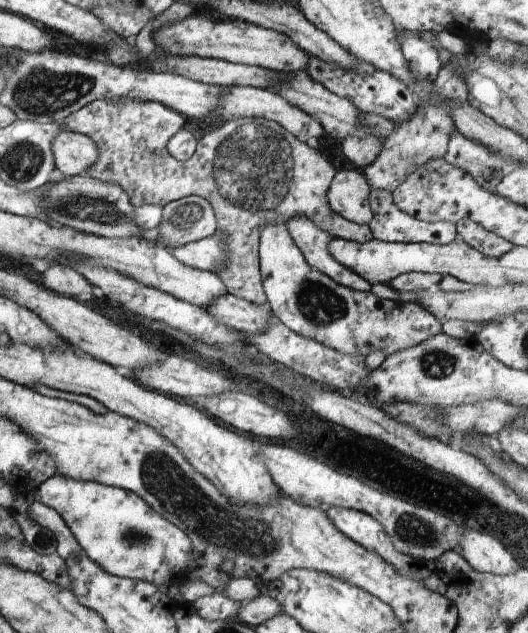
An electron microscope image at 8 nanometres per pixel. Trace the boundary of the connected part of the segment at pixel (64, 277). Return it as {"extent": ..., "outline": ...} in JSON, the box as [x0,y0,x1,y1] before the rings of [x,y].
{"extent":[43,264,98,299],"outline":[[[56,264],[43,272],[43,287],[59,295],[92,299],[98,295],[96,287],[87,281],[77,269]]]}

